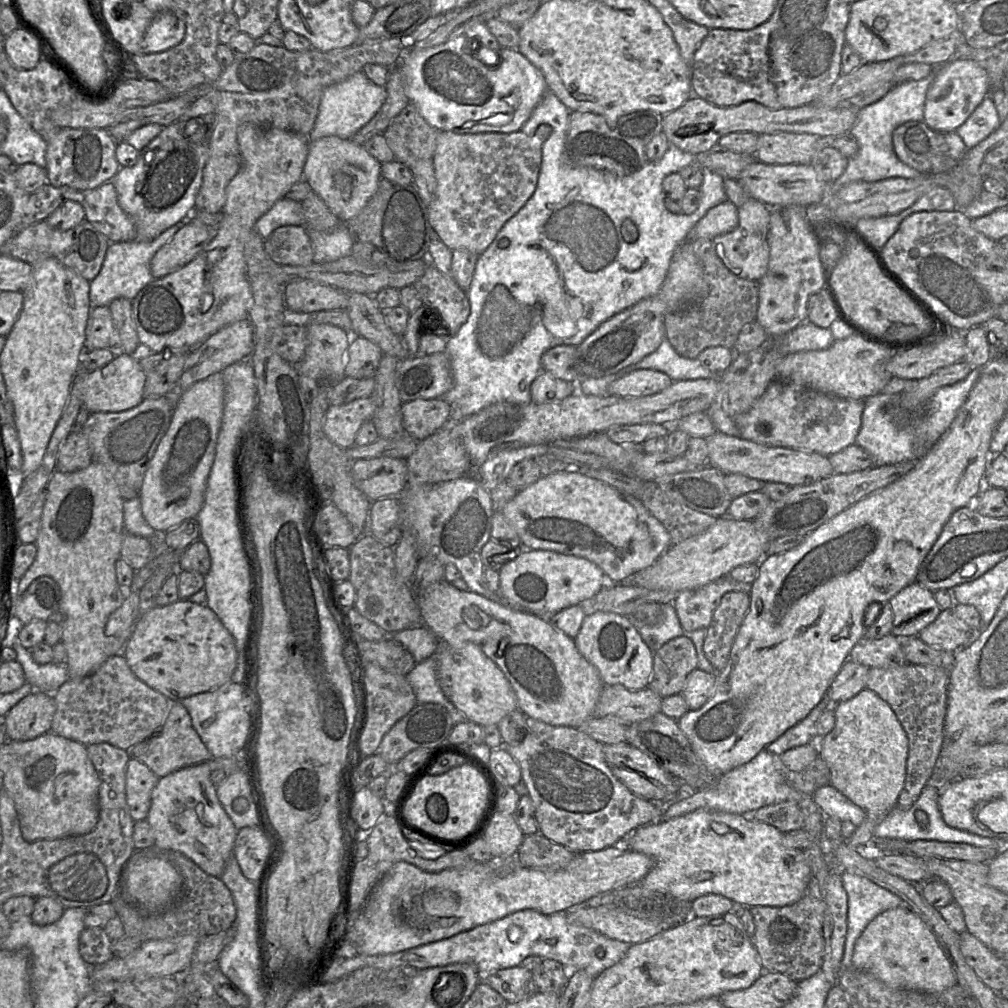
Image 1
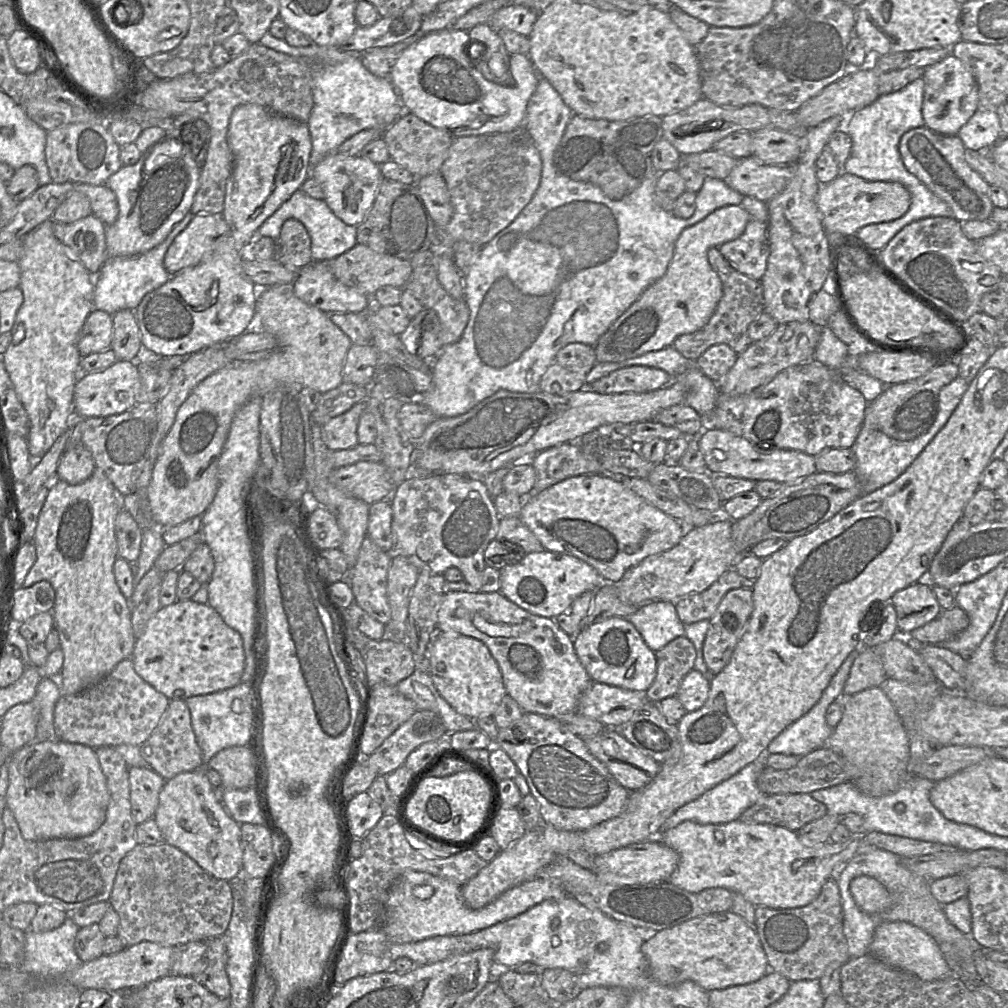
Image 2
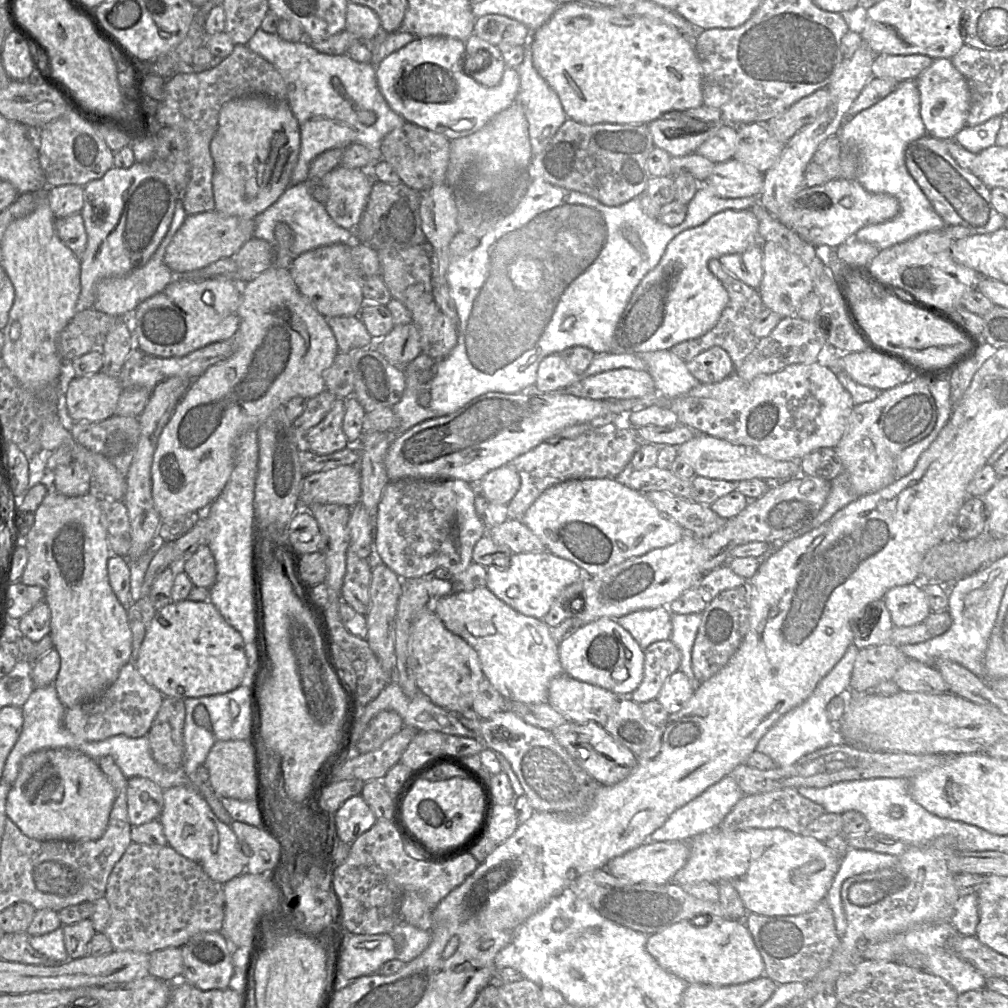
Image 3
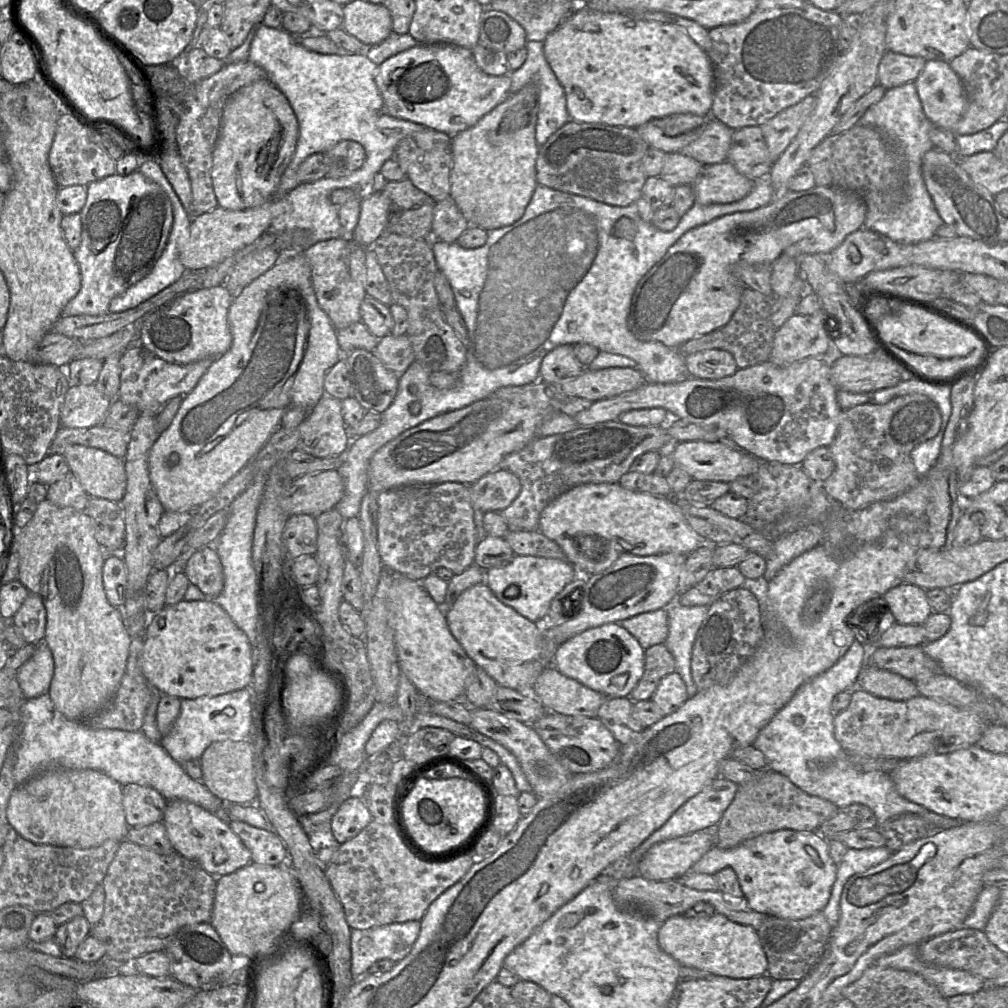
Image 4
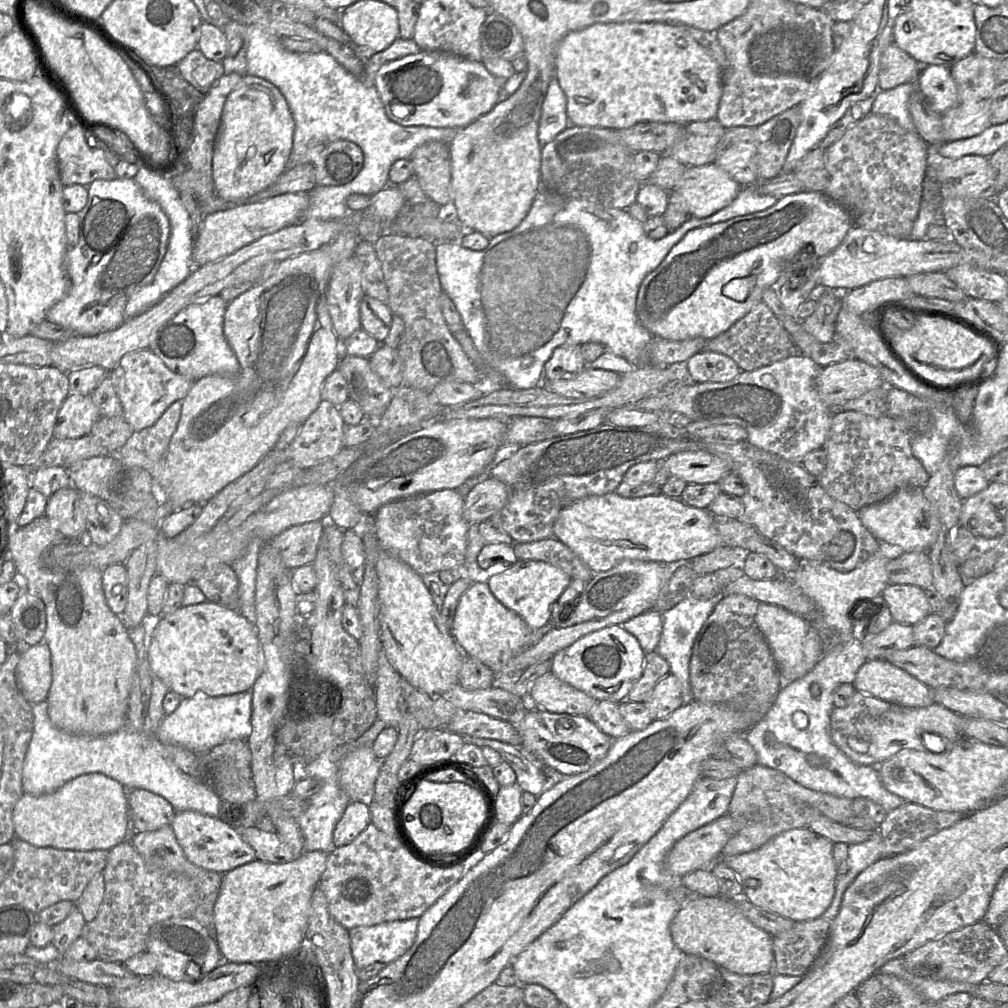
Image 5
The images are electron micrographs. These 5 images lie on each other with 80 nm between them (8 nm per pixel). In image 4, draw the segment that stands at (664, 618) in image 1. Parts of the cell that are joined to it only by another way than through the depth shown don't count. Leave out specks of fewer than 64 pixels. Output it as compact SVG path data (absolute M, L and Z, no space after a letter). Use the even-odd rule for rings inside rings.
M667 609L638 614L617 624L634 636L644 650L664 643L669 632Z

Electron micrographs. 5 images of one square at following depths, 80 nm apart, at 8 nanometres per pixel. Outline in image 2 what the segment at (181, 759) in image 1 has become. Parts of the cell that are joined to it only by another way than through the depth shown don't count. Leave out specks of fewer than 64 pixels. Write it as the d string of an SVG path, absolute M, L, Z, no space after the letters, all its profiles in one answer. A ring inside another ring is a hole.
M170 700L158 725L139 749L147 766L165 780L179 773L195 770L202 764L202 751L196 742L190 712L184 701Z

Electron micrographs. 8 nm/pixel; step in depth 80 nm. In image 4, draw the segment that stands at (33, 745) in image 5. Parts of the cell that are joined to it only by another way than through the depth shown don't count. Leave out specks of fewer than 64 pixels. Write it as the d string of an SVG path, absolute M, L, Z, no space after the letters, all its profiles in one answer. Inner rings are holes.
M48 693L24 701L18 713L19 731L11 744L16 762L13 777L16 785L25 783L41 771L62 768L92 769L103 772L120 785L138 784L158 791L167 801L185 800L215 813L222 801L202 783L191 779L160 743L149 740L141 731L95 729L84 721L66 718L54 706Z

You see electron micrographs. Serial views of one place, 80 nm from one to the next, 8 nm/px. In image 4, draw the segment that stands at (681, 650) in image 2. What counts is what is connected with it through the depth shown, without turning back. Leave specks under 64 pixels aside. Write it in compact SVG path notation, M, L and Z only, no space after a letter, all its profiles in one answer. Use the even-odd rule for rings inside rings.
M663 643L651 646L644 654L643 676L629 695L633 702L651 699L661 679L675 672L674 657Z

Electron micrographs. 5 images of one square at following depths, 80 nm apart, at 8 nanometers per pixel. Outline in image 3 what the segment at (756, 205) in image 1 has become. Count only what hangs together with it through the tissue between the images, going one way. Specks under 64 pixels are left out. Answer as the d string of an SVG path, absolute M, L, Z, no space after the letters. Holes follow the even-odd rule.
M756 242L741 253L726 254L719 258L723 267L738 279L758 289L763 278L763 243Z

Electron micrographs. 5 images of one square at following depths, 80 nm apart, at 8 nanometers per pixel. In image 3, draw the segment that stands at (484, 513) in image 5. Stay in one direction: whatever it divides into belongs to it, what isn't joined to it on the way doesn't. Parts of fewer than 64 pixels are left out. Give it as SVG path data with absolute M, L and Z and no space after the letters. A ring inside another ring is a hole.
M509 464L489 471L480 480L480 490L490 503L508 505L519 491L521 480Z

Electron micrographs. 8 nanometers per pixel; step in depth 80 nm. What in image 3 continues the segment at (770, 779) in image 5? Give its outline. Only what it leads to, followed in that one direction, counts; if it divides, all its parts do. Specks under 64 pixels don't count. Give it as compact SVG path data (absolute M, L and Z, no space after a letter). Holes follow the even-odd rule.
M788 787L761 794L744 795L726 815L717 829L735 832L751 828L783 828L802 834L815 819L826 813L823 806L802 796L796 788Z

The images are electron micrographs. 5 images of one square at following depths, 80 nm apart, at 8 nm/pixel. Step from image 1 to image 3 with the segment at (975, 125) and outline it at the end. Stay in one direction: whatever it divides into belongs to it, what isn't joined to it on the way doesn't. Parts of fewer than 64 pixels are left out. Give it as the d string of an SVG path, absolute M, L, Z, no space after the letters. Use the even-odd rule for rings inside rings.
M995 116L976 126L965 126L960 130L955 140L964 149L978 154L996 145L996 138L1001 127L1001 116Z

